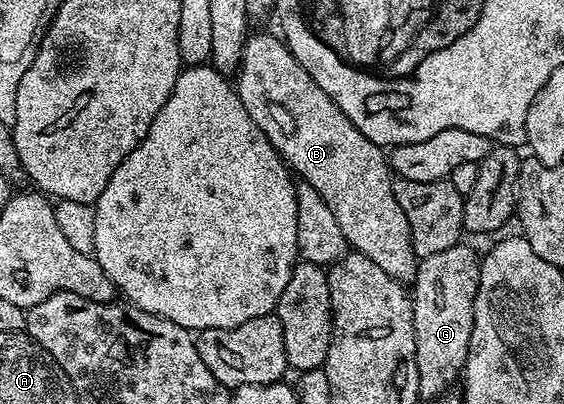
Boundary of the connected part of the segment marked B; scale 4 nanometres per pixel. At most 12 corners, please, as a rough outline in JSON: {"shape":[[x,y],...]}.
{"shape":[[247,35],[244,110],[347,245],[413,285],[388,156],[277,35]]}

